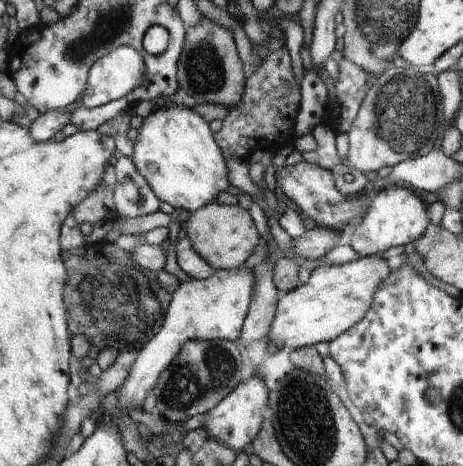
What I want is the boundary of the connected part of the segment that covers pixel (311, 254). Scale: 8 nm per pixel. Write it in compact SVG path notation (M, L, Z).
M316 226L311 230L305 230L298 239L292 239L292 253L304 262L307 259L319 259L337 246L338 231L334 229L322 229Z

